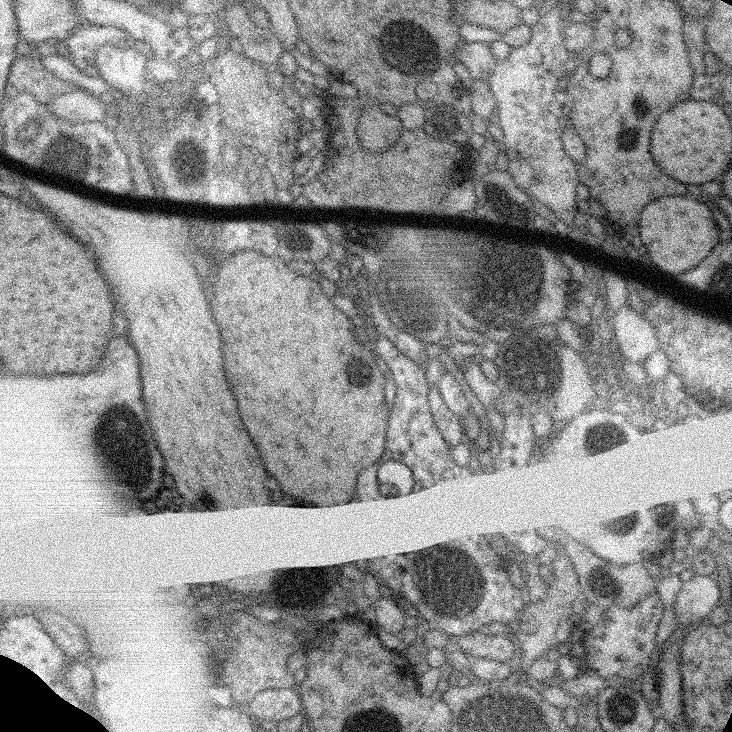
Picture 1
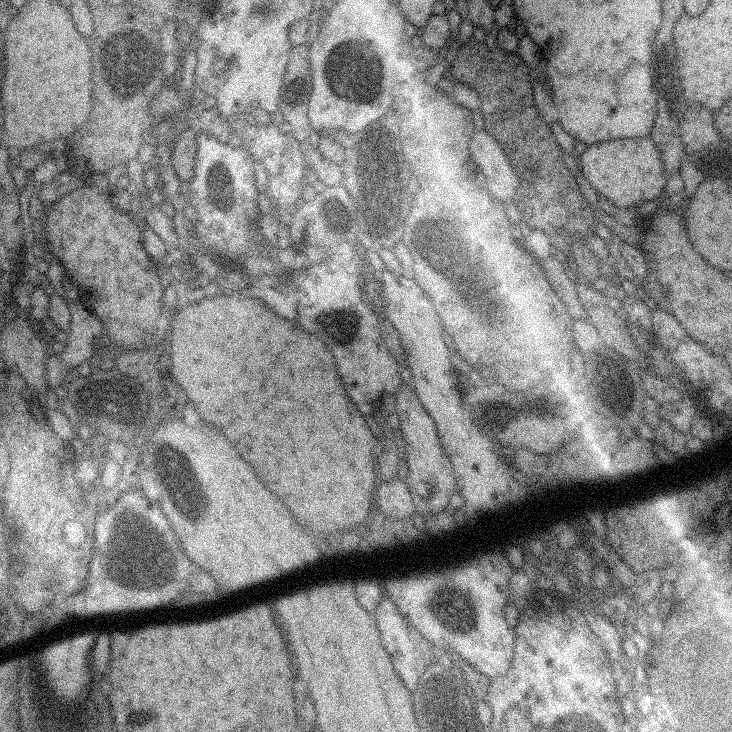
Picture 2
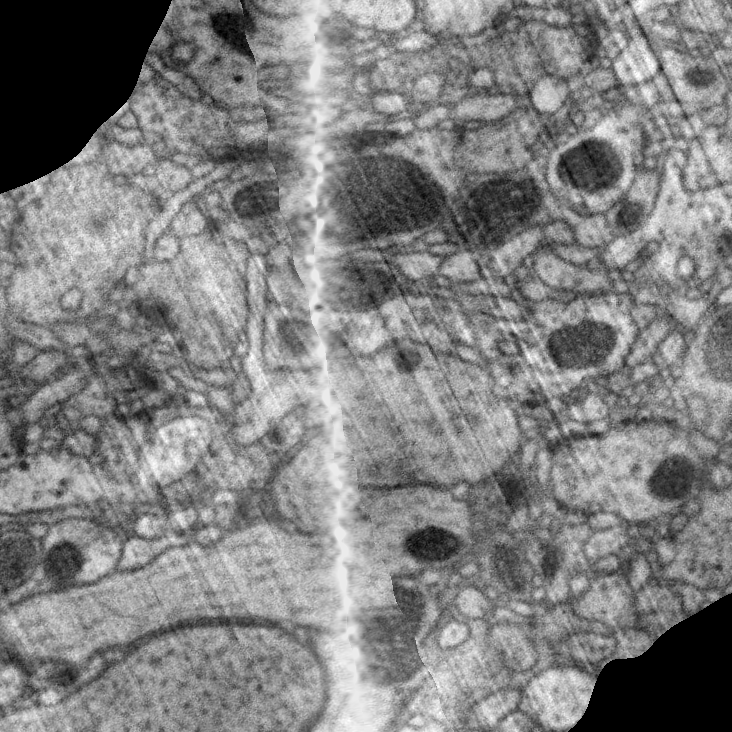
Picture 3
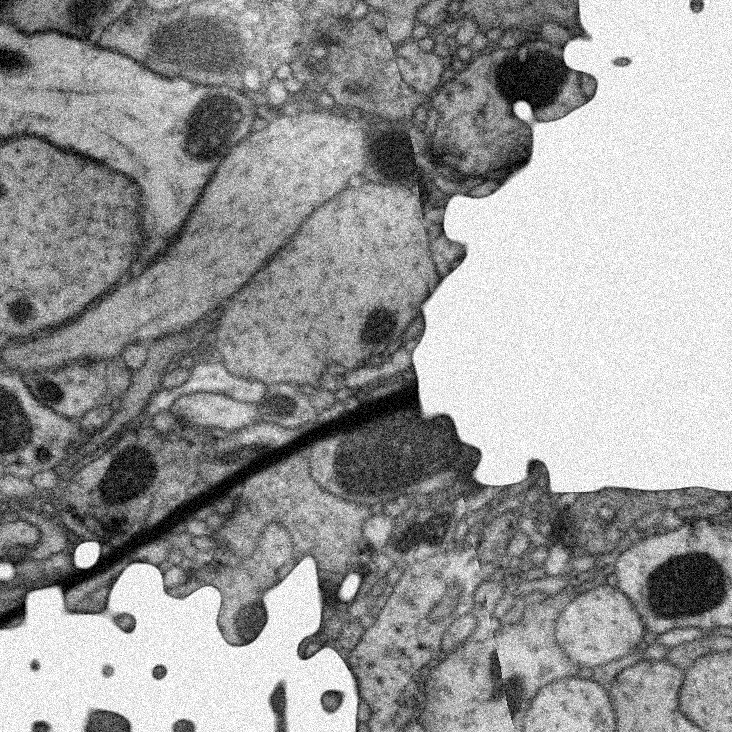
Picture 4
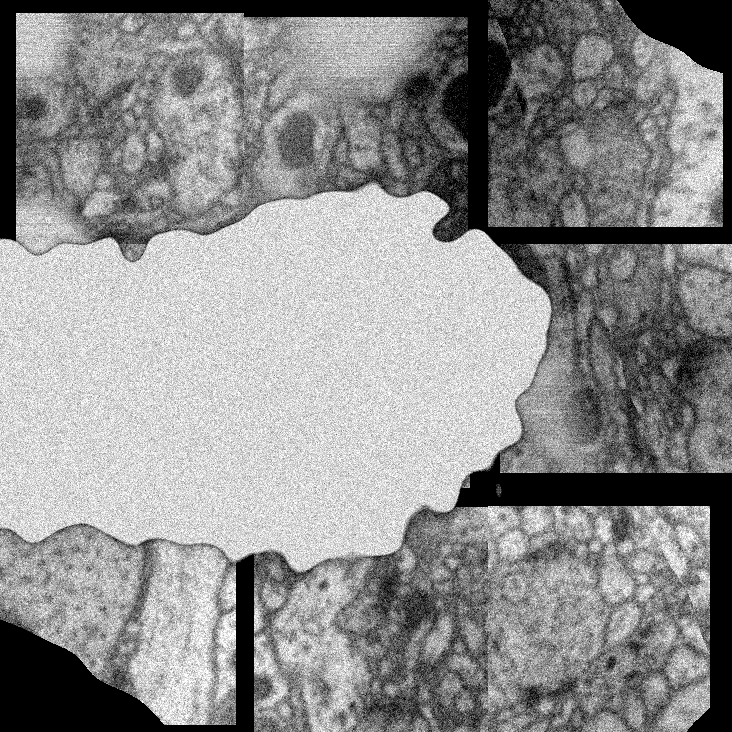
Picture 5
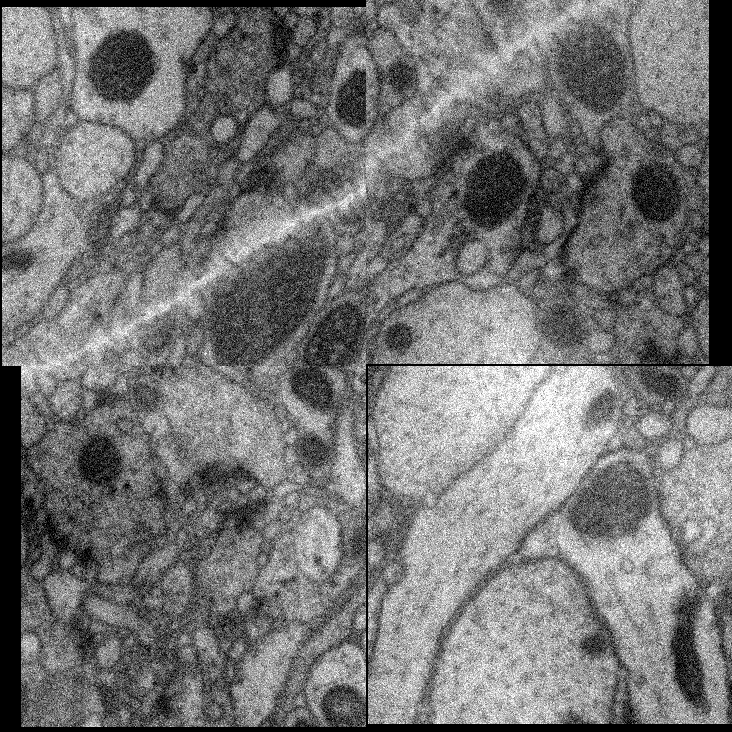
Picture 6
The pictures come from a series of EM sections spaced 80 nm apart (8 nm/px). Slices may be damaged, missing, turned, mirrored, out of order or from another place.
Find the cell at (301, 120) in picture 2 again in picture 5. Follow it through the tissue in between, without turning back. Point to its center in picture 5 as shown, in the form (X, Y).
(418, 79)

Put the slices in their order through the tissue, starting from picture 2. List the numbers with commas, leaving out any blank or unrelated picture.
2, 5, 3, 6, 1, 4

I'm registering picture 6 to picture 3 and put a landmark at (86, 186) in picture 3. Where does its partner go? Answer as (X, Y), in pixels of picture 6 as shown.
(58, 451)

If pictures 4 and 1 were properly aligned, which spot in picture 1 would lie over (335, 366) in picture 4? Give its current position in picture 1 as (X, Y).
(331, 307)

